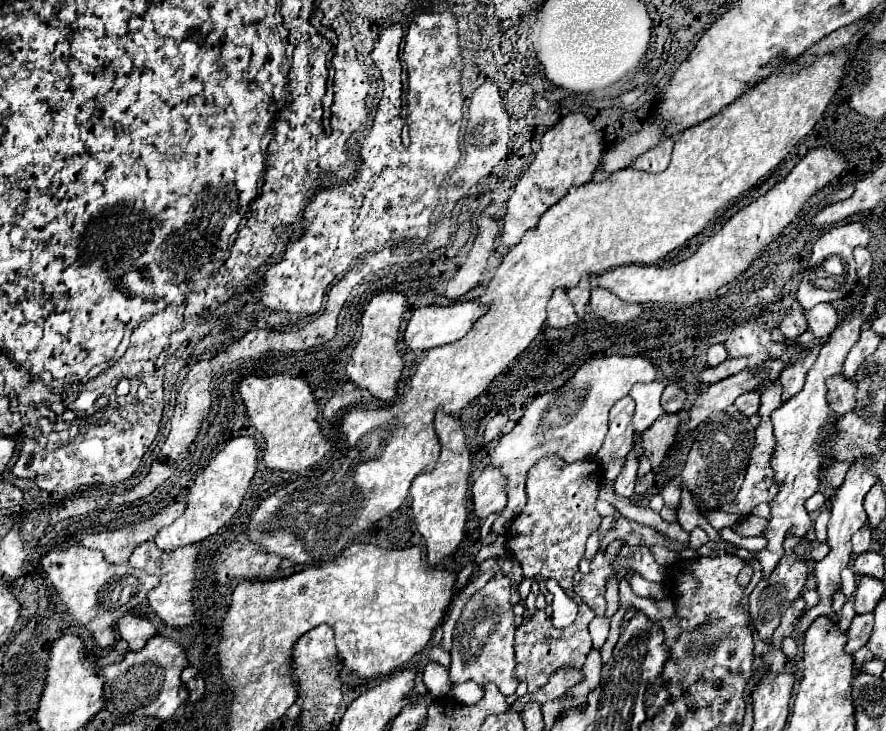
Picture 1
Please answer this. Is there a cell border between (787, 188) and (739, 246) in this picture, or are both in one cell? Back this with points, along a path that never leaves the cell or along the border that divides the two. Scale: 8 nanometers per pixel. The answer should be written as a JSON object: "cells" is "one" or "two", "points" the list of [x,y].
{"cells":"one","points":[[759,245]]}

